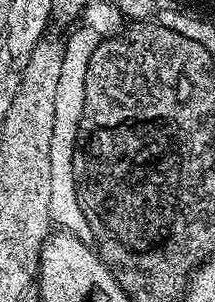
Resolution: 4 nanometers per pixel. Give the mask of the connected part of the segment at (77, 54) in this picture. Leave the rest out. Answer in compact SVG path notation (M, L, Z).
M80 25L75 28L69 39L66 39L64 60L62 61L62 77L58 81L58 97L56 98L56 124L54 137L50 141L50 169L52 184L50 185L50 213L53 224L57 228L88 241L92 238L90 221L86 221L86 213L82 213L82 205L76 192L74 177L74 153L76 152L76 134L80 131L80 118L84 115L84 98L86 97L86 69L94 49L101 37L88 27Z

